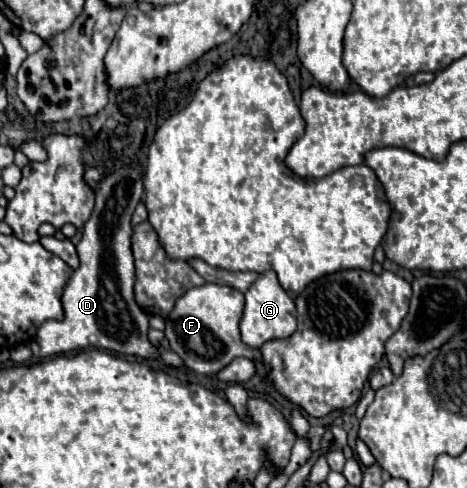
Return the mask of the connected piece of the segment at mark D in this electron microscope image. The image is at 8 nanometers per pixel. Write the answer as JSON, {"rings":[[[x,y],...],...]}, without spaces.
{"rings":[[[124,167],[106,179],[100,181],[96,191],[96,205],[82,229],[82,239],[76,245],[80,267],[72,273],[68,279],[68,285],[62,293],[62,307],[64,307],[64,319],[62,321],[46,321],[36,337],[30,342],[33,356],[54,357],[60,353],[70,353],[76,349],[106,349],[114,351],[116,355],[138,355],[144,359],[158,357],[158,349],[148,339],[148,317],[134,301],[134,259],[130,249],[130,237],[132,237],[132,213],[142,199],[144,187],[142,187],[144,175],[138,167]]]}

